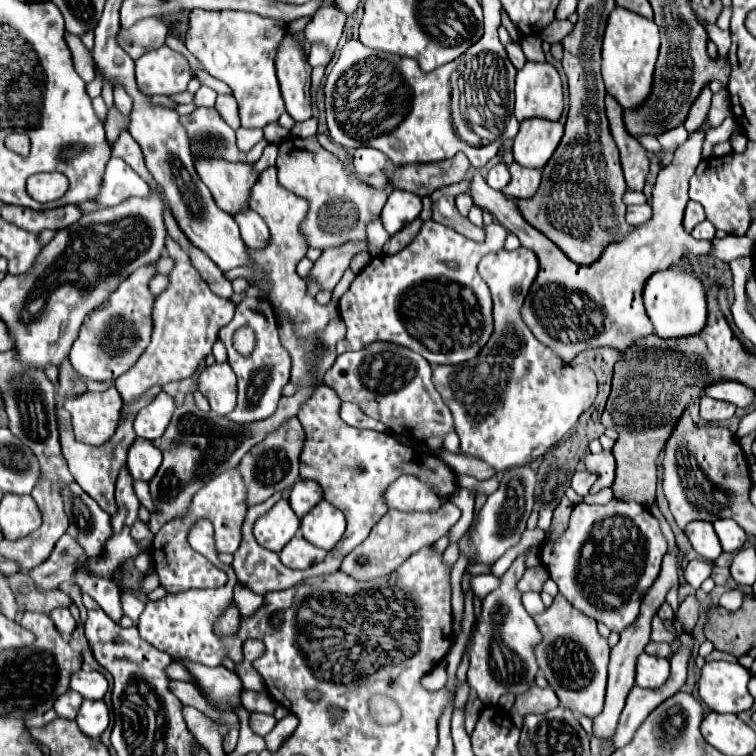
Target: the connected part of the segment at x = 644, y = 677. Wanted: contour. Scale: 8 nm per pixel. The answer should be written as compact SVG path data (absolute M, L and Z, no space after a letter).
M640 654L636 664L636 684L640 688L660 688L670 676L670 662L666 658Z

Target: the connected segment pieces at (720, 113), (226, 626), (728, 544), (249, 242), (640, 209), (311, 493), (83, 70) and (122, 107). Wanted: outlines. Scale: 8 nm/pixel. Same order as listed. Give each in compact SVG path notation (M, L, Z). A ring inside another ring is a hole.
M716 92L712 97L710 114L708 114L708 124L712 128L720 126L724 122L724 118L732 116L732 108L728 92Z
M228 606L222 614L220 614L220 618L216 620L216 624L214 624L214 632L216 632L216 636L220 636L220 638L224 638L224 636L232 636L232 634L236 634L238 632L238 626L240 626L240 610L238 610L238 606Z
M716 520L714 530L720 538L724 552L738 552L744 548L746 532L734 520Z
M250 208L240 210L238 214L234 214L236 224L240 226L240 234L242 240L246 242L246 246L250 248L264 248L268 244L268 226L266 222Z
M649 204L631 205L628 206L628 212L626 212L626 222L636 226L640 222L646 222L650 216L652 216L652 210Z
M298 480L290 494L290 506L298 518L308 514L322 500L322 490L312 480Z
M66 32L64 38L66 38L66 44L68 44L70 52L72 52L74 68L76 68L76 72L78 72L78 76L80 76L84 82L90 82L90 80L96 76L96 72L94 72L94 62L92 62L92 56L90 56L88 48L80 42L78 36L72 36L70 32Z
M118 84L118 86L114 88L114 104L124 115L130 114L132 110L132 98L124 92L124 86L122 86L122 84Z

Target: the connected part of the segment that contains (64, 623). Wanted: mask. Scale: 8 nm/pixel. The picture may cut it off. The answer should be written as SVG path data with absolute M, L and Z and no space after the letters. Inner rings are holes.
M56 608L56 610L52 610L50 618L52 618L52 622L56 624L56 628L60 630L60 634L64 638L68 638L74 632L74 628L76 628L76 620L72 618L72 614L70 614L68 608Z

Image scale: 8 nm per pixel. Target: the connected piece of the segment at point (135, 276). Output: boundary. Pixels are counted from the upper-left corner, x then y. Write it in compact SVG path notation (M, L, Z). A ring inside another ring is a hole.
M150 264L138 268L108 296L108 300L104 300L100 308L92 310L86 316L68 356L72 368L80 376L88 380L116 380L120 374L128 372L142 356L142 352L150 344L150 334L152 334L154 296L148 290L148 280L152 276L154 270Z

